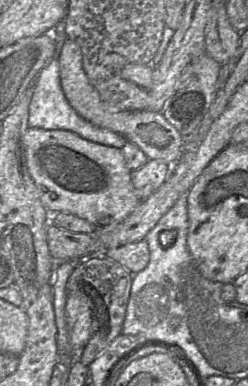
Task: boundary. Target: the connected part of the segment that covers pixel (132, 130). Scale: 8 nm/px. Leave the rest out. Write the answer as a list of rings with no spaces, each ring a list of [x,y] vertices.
[[[67,38],[56,59],[59,62],[60,84],[71,107],[85,120],[122,135],[127,141],[136,144],[149,159],[165,161],[171,166],[183,152],[185,140],[166,120],[161,112],[151,110],[115,110],[108,107],[98,92],[90,84],[83,68],[82,53],[79,46]]]

